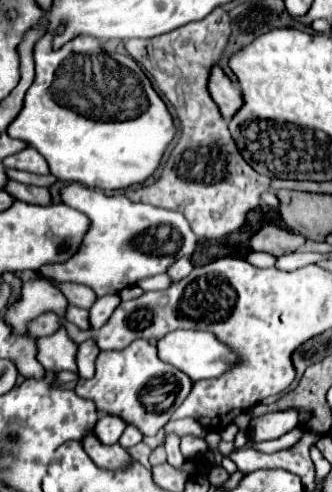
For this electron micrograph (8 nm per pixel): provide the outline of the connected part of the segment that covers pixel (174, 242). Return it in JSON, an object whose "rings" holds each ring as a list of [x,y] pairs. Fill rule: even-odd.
{"rings":[[[72,183],[62,189],[62,201],[90,217],[90,231],[86,233],[80,251],[66,263],[44,265],[40,271],[56,281],[74,281],[90,285],[98,297],[106,293],[120,293],[138,281],[166,273],[180,257],[192,257],[198,237],[182,213],[160,209],[154,205],[134,203],[124,193],[104,193]]]}

